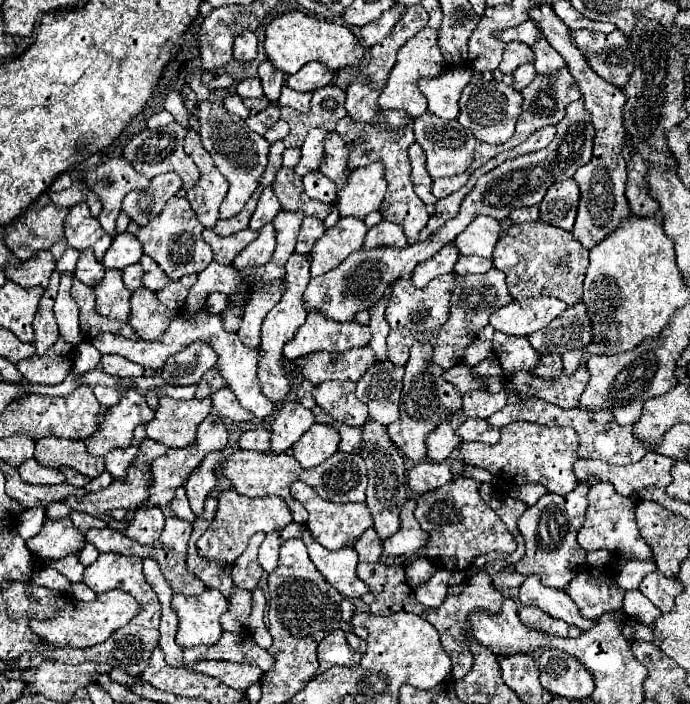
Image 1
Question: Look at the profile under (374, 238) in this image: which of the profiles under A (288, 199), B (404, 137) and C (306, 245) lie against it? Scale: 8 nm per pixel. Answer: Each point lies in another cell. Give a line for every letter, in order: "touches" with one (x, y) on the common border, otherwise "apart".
A: apart
B: touches (398, 225)
C: apart

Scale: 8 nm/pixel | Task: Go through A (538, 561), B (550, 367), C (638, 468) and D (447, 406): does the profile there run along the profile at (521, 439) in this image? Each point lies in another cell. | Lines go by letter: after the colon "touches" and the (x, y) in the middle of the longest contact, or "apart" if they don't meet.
A: touches (563, 494)
B: apart
C: touches (574, 472)
D: apart

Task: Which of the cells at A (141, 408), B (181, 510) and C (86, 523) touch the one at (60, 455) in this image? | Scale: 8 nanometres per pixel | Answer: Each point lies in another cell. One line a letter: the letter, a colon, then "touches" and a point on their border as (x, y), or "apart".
A: touches (91, 453)
B: apart
C: apart

